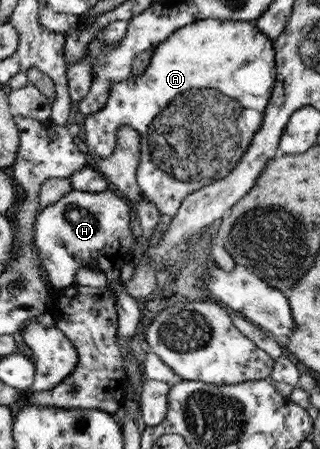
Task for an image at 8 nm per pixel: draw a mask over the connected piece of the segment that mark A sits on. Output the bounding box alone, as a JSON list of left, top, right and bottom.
[82,19,276,217]

